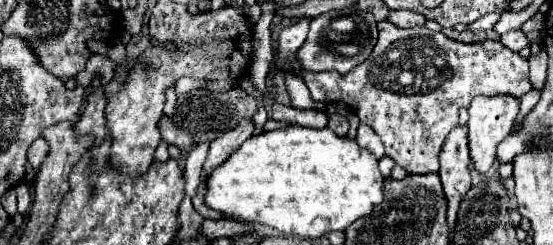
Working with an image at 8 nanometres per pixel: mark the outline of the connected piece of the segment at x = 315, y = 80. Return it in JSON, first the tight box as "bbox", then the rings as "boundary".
{"bbox":[277,18,533,174],"boundary":[[[309,18],[281,30],[277,66],[291,62],[303,76],[315,102],[345,102],[355,110],[363,124],[369,124],[385,146],[385,154],[393,158],[409,174],[429,174],[439,170],[439,150],[459,120],[459,108],[467,108],[475,96],[509,94],[521,98],[533,86],[529,82],[529,64],[517,52],[505,48],[497,40],[479,44],[461,44],[441,32],[425,26],[399,28],[391,22],[379,22],[379,40],[373,54],[349,74],[305,72],[295,60],[295,50],[307,38]]]}

